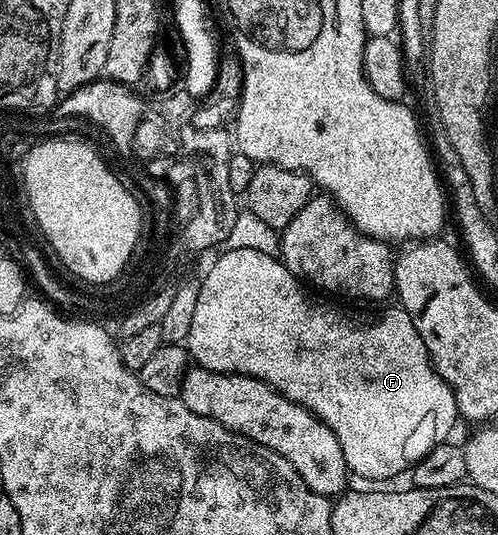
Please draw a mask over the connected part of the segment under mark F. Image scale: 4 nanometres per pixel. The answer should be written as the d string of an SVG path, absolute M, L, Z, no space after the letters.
M240 248L237 251L223 250L220 255L199 282L197 309L185 343L190 361L194 365L203 366L218 374L244 374L268 382L278 394L283 394L289 400L304 406L306 410L313 411L331 429L333 436L337 436L341 450L345 452L345 464L352 475L360 474L363 478L391 478L402 470L403 473L410 471L437 443L448 441L452 437L451 429L459 418L455 397L449 384L445 384L443 377L435 371L435 365L431 363L431 357L427 354L417 328L413 328L409 312L402 308L383 310L375 319L362 318L359 314L342 314L337 307L330 306L327 302L310 302L303 291L304 283L293 272L289 272L289 268L274 254Z

